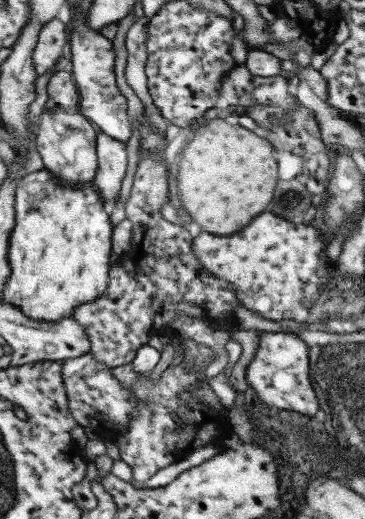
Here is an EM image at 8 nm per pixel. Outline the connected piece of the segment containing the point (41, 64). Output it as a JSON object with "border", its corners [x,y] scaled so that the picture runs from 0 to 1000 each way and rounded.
{"border":[[[148,35],[115,54],[107,71],[90,116],[101,143],[115,148],[132,137],[153,133],[159,114],[186,104],[195,66],[186,66],[186,52],[175,40]]]}

